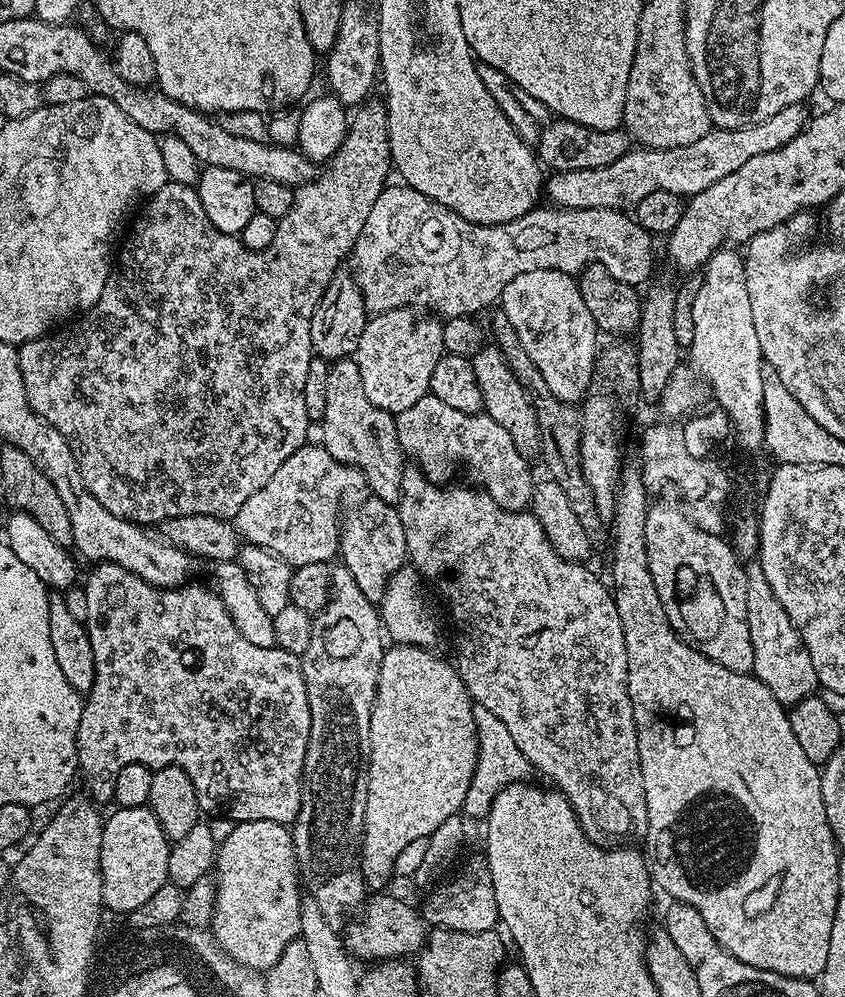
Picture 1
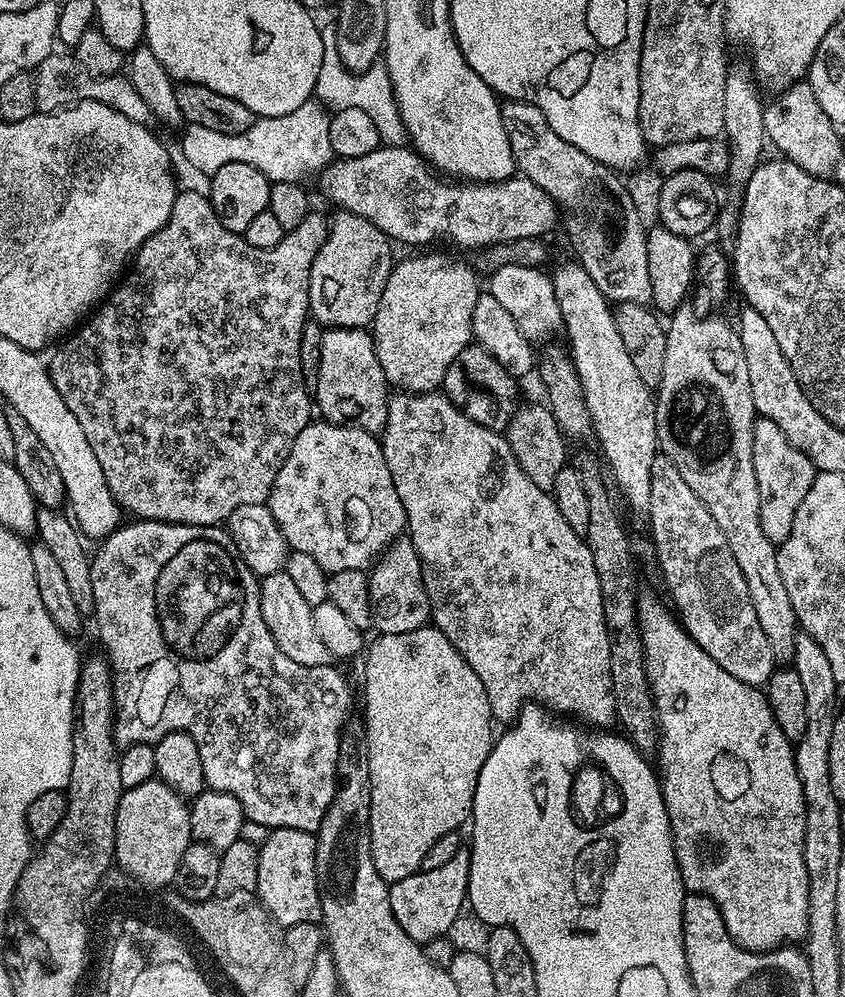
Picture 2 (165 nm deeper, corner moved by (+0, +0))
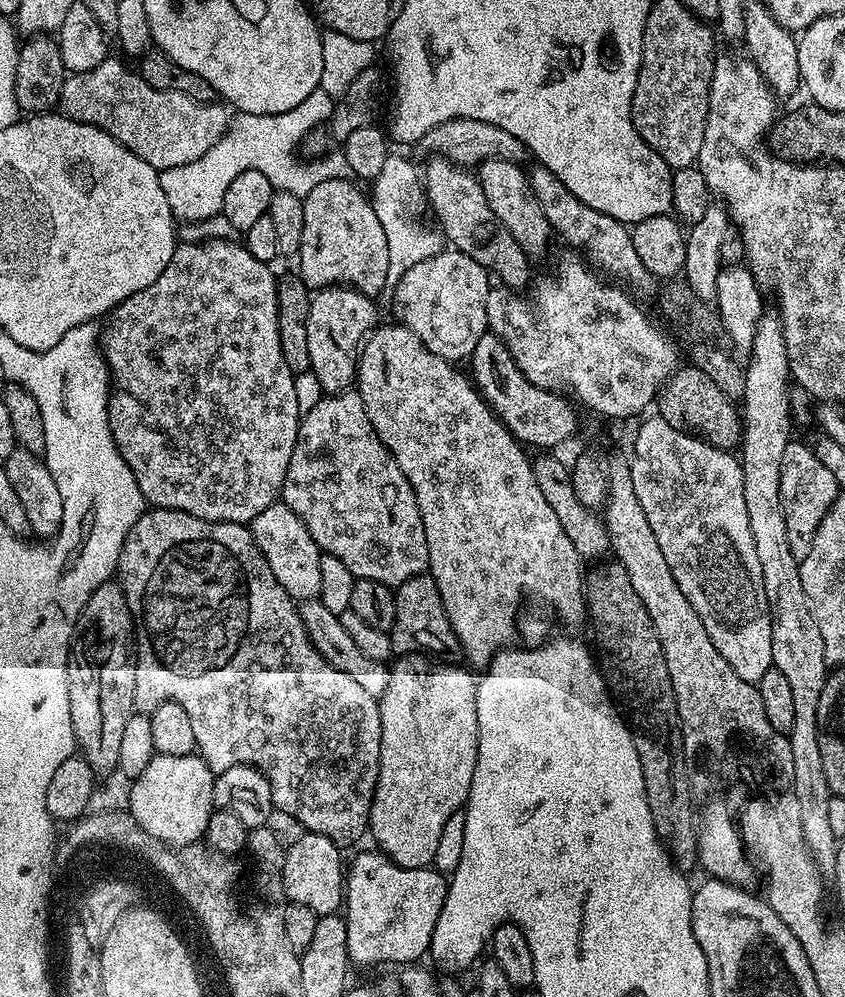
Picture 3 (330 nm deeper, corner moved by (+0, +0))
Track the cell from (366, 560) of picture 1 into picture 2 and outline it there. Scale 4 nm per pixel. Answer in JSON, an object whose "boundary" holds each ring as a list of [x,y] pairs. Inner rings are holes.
{"boundary":[[[401,534],[384,549],[368,572],[368,589],[372,603],[372,623],[380,634],[406,634],[425,627],[430,620],[428,596],[424,592],[422,566],[414,542]]]}

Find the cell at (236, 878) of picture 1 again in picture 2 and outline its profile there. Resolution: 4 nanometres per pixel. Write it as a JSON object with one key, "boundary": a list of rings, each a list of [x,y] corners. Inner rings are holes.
{"boundary":[[[273,828],[259,845],[255,895],[281,929],[302,922],[320,924],[322,902],[316,881],[316,837],[297,828]]]}

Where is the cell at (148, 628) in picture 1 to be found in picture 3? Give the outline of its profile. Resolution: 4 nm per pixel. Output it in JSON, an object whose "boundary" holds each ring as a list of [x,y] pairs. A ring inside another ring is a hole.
{"boundary":[[[149,507],[140,515],[138,522],[134,522],[120,551],[115,575],[118,577],[120,589],[124,591],[133,625],[148,624],[148,628],[142,629],[141,632],[139,629],[134,636],[135,711],[140,714],[151,714],[155,708],[162,706],[162,702],[167,700],[178,702],[178,706],[186,710],[190,723],[194,726],[198,755],[208,763],[213,774],[230,770],[230,766],[249,764],[251,768],[257,768],[270,782],[273,809],[293,815],[305,830],[329,836],[337,846],[352,844],[363,832],[365,835],[369,831],[370,806],[380,769],[380,739],[382,738],[380,701],[377,697],[371,696],[361,684],[354,682],[350,674],[330,666],[330,662],[326,662],[326,658],[318,654],[312,639],[308,637],[307,630],[304,629],[297,601],[288,595],[288,591],[281,586],[278,578],[274,578],[274,570],[270,570],[262,550],[258,550],[254,542],[251,527],[243,524],[210,522],[202,518],[194,518],[178,510]]]}

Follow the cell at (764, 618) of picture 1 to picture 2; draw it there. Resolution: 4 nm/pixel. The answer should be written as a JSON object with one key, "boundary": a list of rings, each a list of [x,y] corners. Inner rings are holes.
{"boundary":[[[736,364],[736,372],[732,372],[732,376],[724,376],[720,384],[724,384],[720,392],[724,392],[724,404],[728,404],[728,412],[732,412],[732,428],[736,428],[736,432],[732,432],[732,456],[728,456],[724,464],[696,464],[696,468],[684,468],[682,478],[686,478],[686,486],[698,494],[706,510],[710,510],[714,522],[718,522],[718,530],[722,530],[726,546],[730,546],[730,554],[734,554],[734,562],[738,562],[738,570],[742,570],[746,578],[746,590],[750,590],[750,602],[754,602],[758,626],[762,626],[766,642],[770,642],[773,661],[788,662],[796,652],[798,625],[794,606],[790,606],[790,594],[786,594],[782,574],[778,574],[777,545],[772,544],[762,532],[759,520],[759,490],[751,444],[752,427],[758,413],[750,394],[747,365],[740,368],[740,364]]]}

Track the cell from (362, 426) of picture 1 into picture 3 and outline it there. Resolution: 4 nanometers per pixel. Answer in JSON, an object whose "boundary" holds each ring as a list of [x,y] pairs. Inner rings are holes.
{"boundary":[[[347,286],[321,288],[311,297],[306,343],[310,354],[309,366],[318,378],[321,393],[347,392],[357,383],[360,349],[368,339],[368,333],[381,319],[376,303],[373,297]]]}

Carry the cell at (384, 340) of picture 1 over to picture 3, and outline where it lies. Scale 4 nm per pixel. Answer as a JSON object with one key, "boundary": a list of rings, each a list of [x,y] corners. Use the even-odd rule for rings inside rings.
{"boundary":[[[441,250],[426,262],[410,266],[395,281],[396,308],[404,327],[414,330],[431,352],[444,360],[467,361],[478,338],[488,331],[486,298],[490,291],[489,273],[474,258],[455,250]]]}

